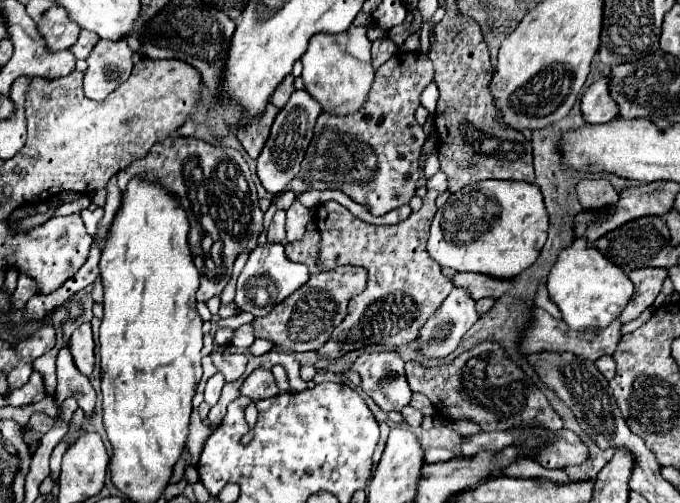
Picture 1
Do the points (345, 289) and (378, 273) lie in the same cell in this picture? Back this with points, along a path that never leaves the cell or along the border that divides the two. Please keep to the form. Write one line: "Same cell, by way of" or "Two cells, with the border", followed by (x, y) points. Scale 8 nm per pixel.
Two cells, with the border (327, 269), (331, 270), (339, 265), (351, 264), (364, 267), (368, 271), (367, 288), (363, 293), (349, 301), (348, 313), (345, 317)

